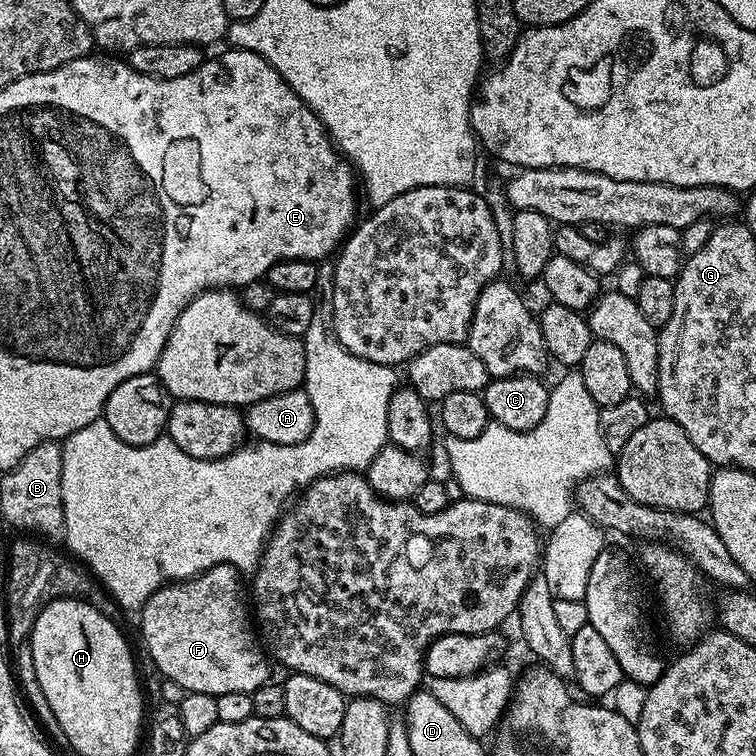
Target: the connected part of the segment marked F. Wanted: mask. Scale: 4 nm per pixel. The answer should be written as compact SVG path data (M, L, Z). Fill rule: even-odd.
M219 564L193 576L191 580L165 584L139 609L140 632L144 635L148 656L156 663L164 680L178 682L178 686L182 686L185 692L210 694L215 697L253 692L258 690L258 686L269 683L269 661L258 643L258 636L250 619L250 608L246 603L246 588L245 585L244 588L240 585L240 579L242 573L239 568L232 564Z

